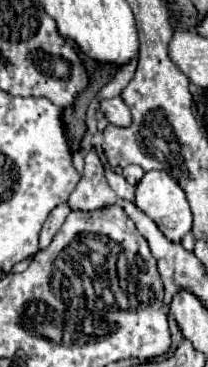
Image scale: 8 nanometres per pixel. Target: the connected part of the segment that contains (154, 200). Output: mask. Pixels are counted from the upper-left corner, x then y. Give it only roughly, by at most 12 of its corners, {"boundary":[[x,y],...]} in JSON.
{"boundary":[[147,171],[135,205],[173,243],[191,231],[179,183]]}

